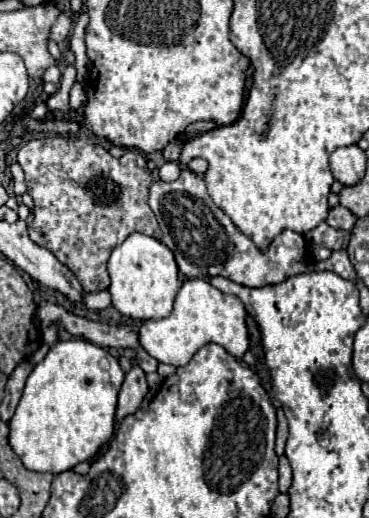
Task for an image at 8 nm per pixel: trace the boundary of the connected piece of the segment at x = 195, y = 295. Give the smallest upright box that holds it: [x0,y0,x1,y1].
[138,278,250,366]

